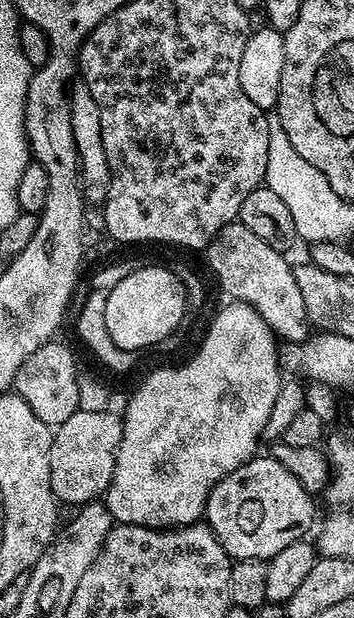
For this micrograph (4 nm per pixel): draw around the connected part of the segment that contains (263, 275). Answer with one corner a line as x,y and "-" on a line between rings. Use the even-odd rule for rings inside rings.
233,221
224,226
219,234
212,239
206,248
208,263
223,291
235,302
250,304
256,312
271,326
281,340
301,343
310,334
310,325
307,321
302,293
299,292
298,283
294,280
293,266
288,263
288,258
283,252
270,247
262,241
252,230
239,221

